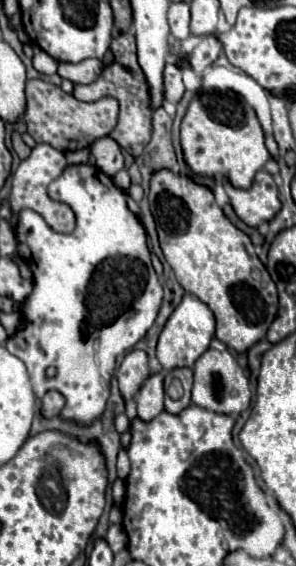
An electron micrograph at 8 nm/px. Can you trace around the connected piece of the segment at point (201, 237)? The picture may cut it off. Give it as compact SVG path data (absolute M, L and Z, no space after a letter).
M161 169L159 173L153 175L151 179L151 189L149 189L149 207L157 223L157 233L159 233L159 243L163 249L163 255L167 263L171 265L177 281L183 285L183 289L195 297L199 297L215 315L217 329L215 337L225 343L235 355L245 353L251 349L257 341L261 341L277 317L277 287L271 281L265 265L255 253L255 247L251 239L239 231L221 211L221 207L215 203L215 197L211 189L193 183L189 177L175 175L167 169Z

